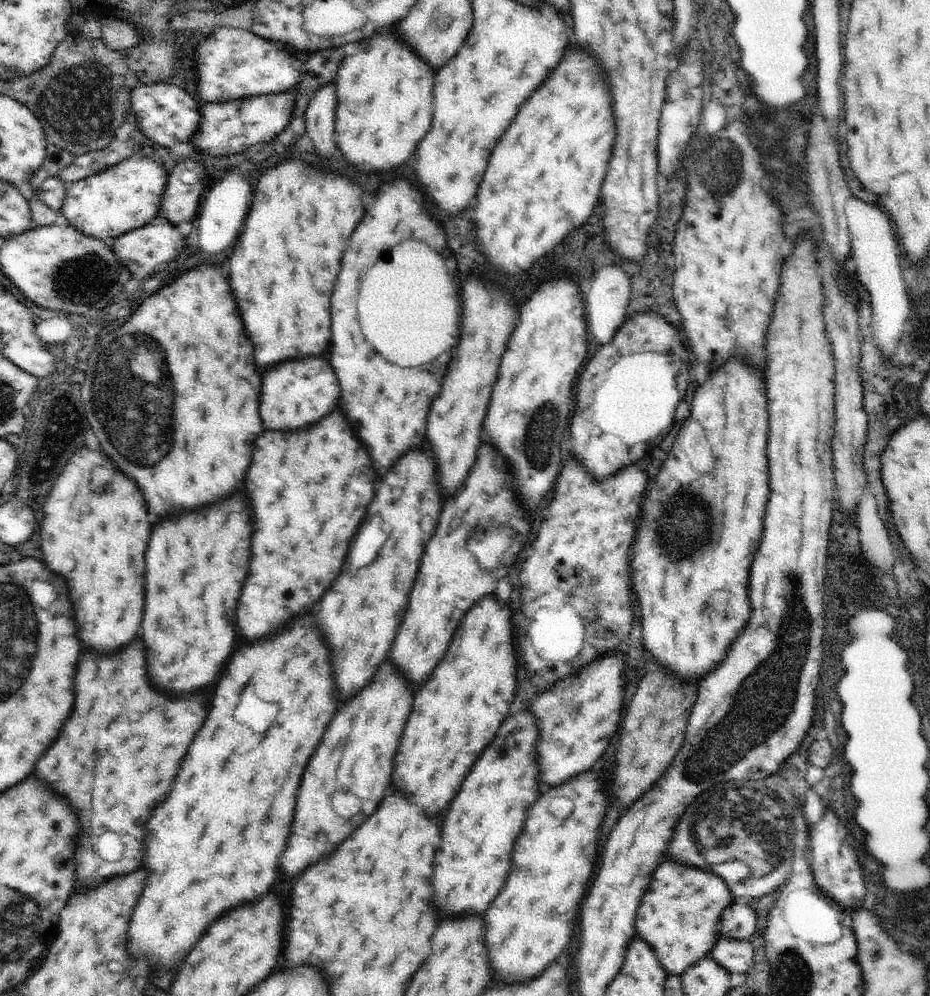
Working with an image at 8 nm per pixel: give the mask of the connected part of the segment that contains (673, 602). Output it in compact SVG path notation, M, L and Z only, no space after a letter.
M732 356L720 370L712 372L712 376L696 390L692 410L684 426L680 428L674 446L668 454L668 460L664 462L662 470L656 476L656 482L646 490L646 500L642 504L642 522L638 526L636 540L632 544L632 588L640 598L640 610L642 610L642 624L644 624L644 644L648 652L658 660L658 664L664 664L678 672L684 680L702 678L708 674L728 652L728 646L734 642L734 638L740 634L740 630L746 626L750 618L750 602L748 602L748 578L750 578L750 566L754 562L754 554L760 546L762 534L764 534L764 514L766 504L770 496L770 474L768 474L768 456L766 456L766 444L768 444L768 400L766 400L766 382L764 382L764 370L752 370L752 366L744 366L744 362L736 362Z

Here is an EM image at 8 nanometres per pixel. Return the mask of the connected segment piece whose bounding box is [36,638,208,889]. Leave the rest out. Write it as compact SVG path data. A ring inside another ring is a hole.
M142 638L112 654L86 650L78 664L74 690L74 710L56 742L36 764L36 776L62 792L78 810L82 836L76 854L78 882L75 889L88 889L88 886L91 889L92 884L100 880L130 874L142 866L142 858L146 854L146 824L152 818L154 804L160 806L160 802L164 802L172 792L174 778L178 776L180 764L194 742L196 732L208 716L208 708L204 694L172 698L170 694L160 694L160 690L148 682Z

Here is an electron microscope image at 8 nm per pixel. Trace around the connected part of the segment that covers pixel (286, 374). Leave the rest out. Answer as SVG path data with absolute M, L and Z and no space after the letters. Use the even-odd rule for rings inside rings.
M324 356L284 362L268 370L262 378L260 418L266 430L298 430L316 424L322 416L336 408L340 400L340 384Z

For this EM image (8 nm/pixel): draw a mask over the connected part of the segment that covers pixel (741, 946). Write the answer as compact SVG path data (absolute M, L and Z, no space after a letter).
M718 938L709 956L730 974L739 972L748 975L756 963L753 944L747 939L739 941Z

